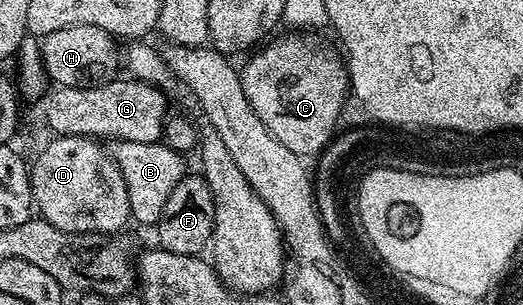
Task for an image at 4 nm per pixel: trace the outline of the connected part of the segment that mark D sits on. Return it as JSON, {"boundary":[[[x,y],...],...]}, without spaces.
{"boundary":[[[59,135],[51,138],[49,142],[47,142],[46,147],[43,148],[41,152],[33,156],[32,166],[30,167],[30,188],[34,194],[34,206],[37,214],[41,216],[41,218],[50,222],[56,229],[77,231],[78,233],[88,233],[89,231],[94,231],[97,235],[114,235],[115,233],[118,233],[118,230],[120,230],[126,222],[128,224],[131,222],[132,216],[130,214],[130,198],[128,197],[128,189],[124,183],[124,177],[116,165],[113,154],[111,154],[107,148],[105,151],[105,149],[98,143],[101,142],[95,141],[93,138],[85,135]]]}

